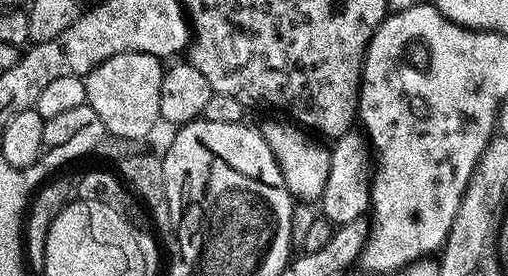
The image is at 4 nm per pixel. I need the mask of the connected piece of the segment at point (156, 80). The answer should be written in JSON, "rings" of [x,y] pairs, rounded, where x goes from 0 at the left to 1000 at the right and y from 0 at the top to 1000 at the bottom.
{"rings":[[[254,188],[207,217],[167,272],[171,380],[191,406],[191,420],[199,420],[209,482],[287,504],[295,471],[315,453],[313,380],[323,250],[323,228],[299,196]]]}

